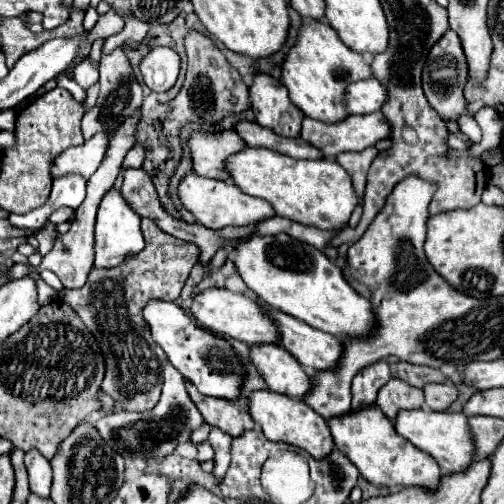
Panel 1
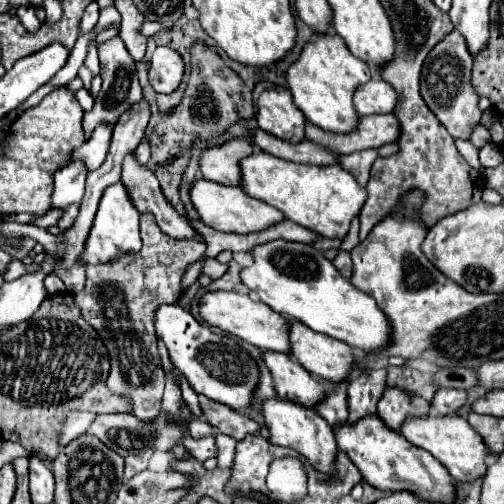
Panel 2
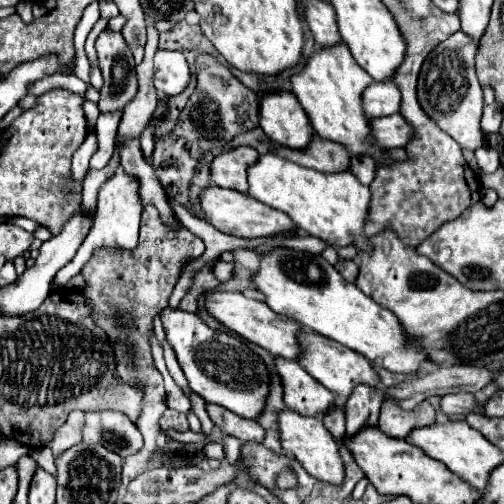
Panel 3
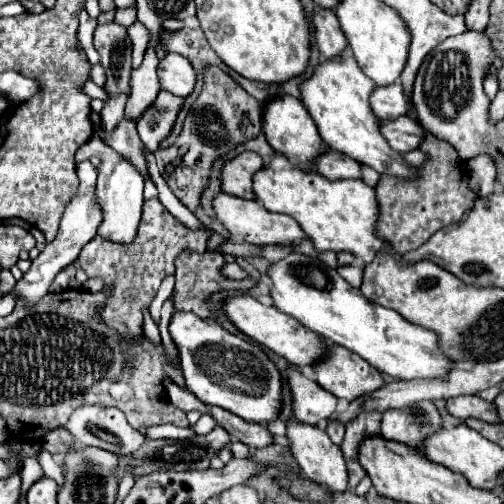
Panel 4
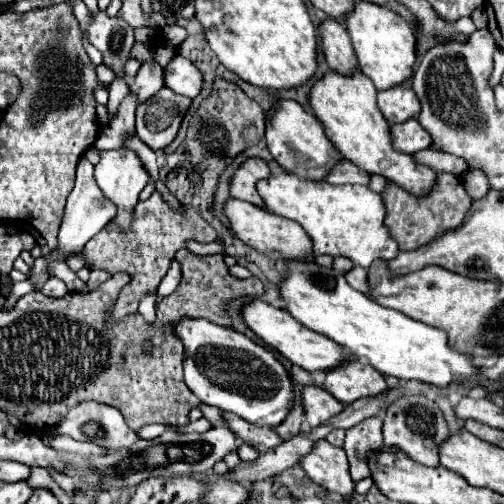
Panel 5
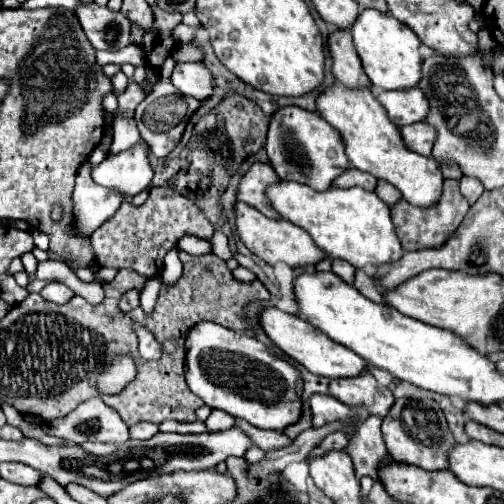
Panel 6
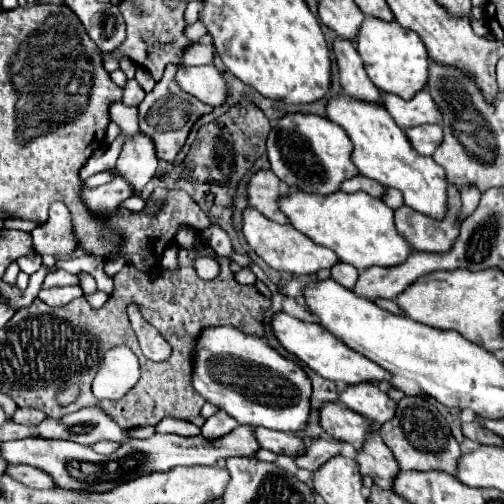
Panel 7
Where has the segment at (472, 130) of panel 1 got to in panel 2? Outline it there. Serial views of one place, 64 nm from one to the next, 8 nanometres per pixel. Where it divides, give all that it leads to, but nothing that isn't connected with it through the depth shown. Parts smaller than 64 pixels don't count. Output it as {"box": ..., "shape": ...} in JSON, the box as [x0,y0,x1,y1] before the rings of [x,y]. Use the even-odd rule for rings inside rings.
{"box":[470,125,491,148],"shape":[[[476,125],[470,136],[471,143],[477,148],[482,148],[485,144],[490,142],[491,137],[489,131],[481,125]]]}

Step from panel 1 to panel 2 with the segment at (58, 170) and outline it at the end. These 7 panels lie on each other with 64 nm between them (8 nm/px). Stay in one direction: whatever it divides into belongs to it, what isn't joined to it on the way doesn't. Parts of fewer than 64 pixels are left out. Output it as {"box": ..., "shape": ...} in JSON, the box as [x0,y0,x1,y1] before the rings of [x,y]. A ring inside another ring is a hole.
{"box":[70,124,112,172],"shape":[[[102,124],[94,130],[94,134],[90,136],[90,140],[76,148],[70,156],[70,162],[72,160],[84,160],[86,168],[92,172],[96,168],[100,168],[100,164],[104,162],[106,154],[108,154],[108,146],[110,146],[110,136],[112,136],[112,128],[108,124]]]}

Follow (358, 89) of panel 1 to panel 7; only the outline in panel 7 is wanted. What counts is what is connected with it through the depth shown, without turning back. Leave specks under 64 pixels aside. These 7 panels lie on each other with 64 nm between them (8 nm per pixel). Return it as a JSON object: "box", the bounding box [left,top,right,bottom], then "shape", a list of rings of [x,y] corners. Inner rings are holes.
{"box":[382,90,440,128],"shape":[[[420,90],[416,96],[412,96],[412,100],[400,100],[398,96],[388,96],[386,92],[382,94],[382,104],[400,128],[440,122],[440,112],[426,90]]]}

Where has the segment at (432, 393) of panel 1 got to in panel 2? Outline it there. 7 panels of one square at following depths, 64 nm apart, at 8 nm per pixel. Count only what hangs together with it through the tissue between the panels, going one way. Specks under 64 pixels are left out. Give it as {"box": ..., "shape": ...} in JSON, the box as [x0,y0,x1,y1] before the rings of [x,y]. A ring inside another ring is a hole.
{"box":[430,388,466,414],"shape":[[[440,388],[436,390],[430,408],[434,414],[452,414],[456,412],[462,404],[466,402],[466,392],[464,390],[454,390],[454,388]]]}

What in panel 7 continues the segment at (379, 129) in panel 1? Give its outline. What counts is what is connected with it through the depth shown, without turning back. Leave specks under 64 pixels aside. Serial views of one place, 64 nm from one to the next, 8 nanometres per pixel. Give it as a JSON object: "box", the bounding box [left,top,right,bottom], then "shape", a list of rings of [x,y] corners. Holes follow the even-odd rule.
{"box":[406,124,442,156],"shape":[[[422,124],[408,128],[406,136],[416,152],[422,156],[432,156],[436,146],[442,142],[442,128],[438,124]]]}

